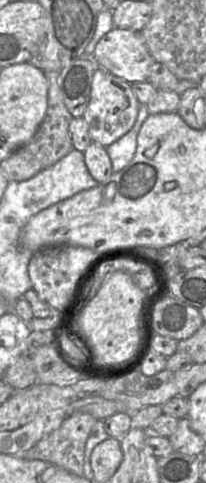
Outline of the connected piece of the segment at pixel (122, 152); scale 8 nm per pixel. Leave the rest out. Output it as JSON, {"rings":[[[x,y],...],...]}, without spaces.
{"rings":[[[141,104],[133,127],[117,141],[106,147],[112,163],[113,172],[119,172],[133,159],[137,149],[138,133],[149,116],[146,104]]]}

